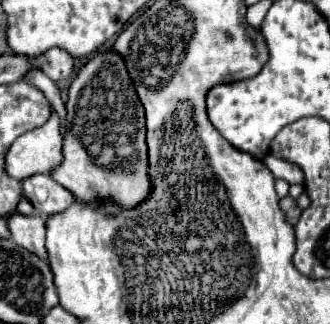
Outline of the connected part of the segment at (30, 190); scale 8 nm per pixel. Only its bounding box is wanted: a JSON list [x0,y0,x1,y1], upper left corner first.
[22,175,76,217]

